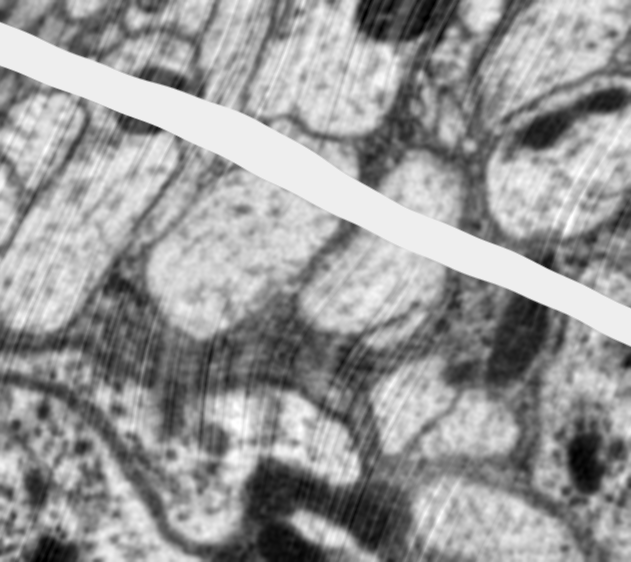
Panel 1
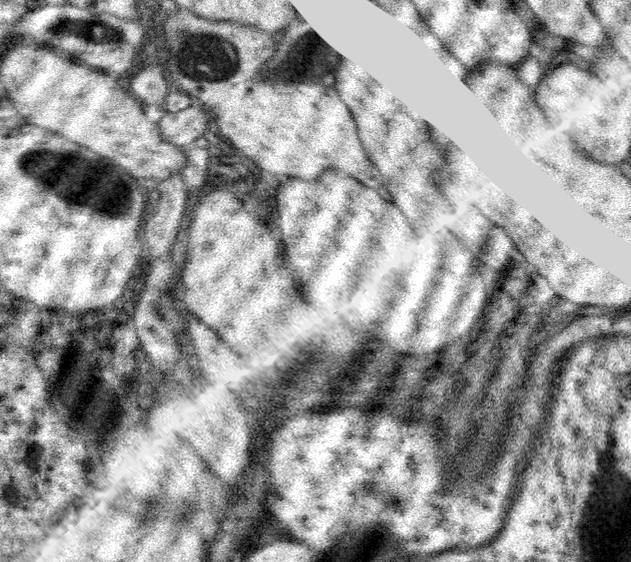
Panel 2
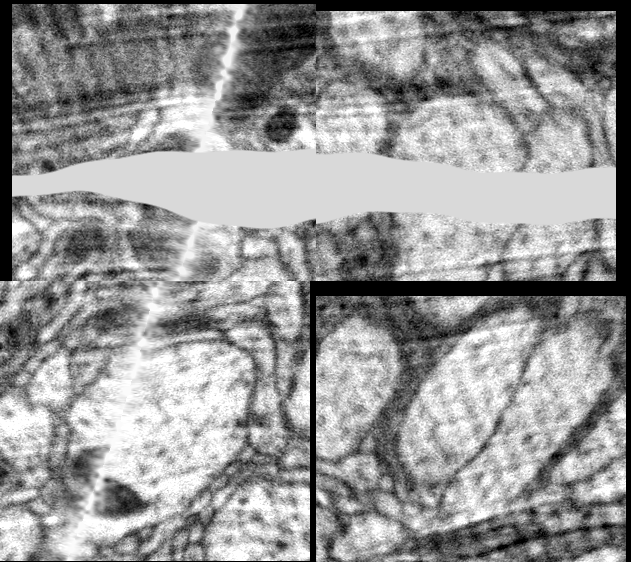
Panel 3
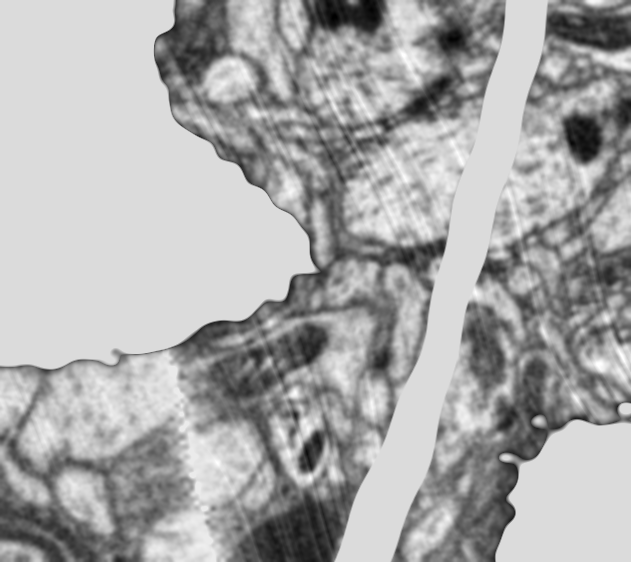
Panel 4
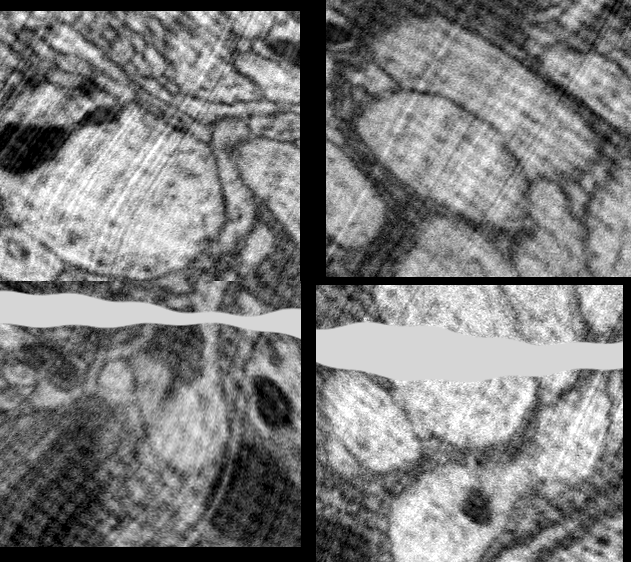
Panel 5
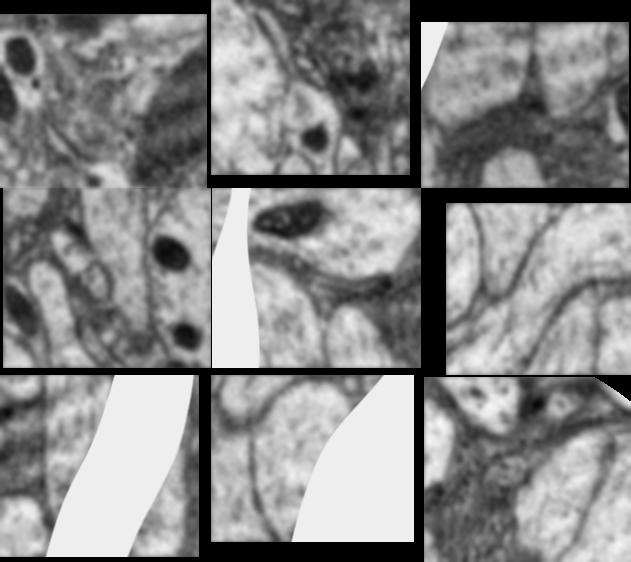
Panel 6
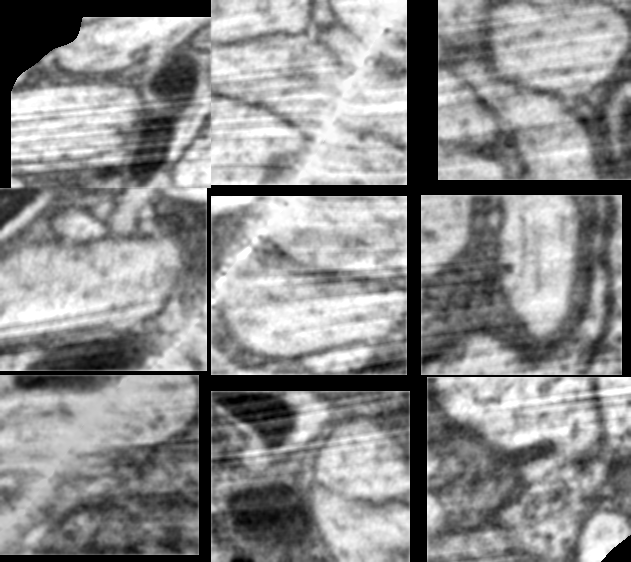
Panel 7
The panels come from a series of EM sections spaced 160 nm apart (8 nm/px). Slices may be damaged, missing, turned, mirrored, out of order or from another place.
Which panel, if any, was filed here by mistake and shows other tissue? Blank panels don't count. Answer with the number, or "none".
none

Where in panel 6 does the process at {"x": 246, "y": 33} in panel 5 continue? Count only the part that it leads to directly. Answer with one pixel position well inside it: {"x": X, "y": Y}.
{"x": 11, "y": 360}

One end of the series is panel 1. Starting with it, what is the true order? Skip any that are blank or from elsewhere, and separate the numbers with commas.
1, 2, 7, 6, 5, 3, 4

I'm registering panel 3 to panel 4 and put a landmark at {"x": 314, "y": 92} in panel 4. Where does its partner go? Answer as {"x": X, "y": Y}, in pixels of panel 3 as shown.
{"x": 320, "y": 521}

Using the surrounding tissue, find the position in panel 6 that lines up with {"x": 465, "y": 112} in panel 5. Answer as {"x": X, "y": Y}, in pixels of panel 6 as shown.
{"x": 255, "y": 456}

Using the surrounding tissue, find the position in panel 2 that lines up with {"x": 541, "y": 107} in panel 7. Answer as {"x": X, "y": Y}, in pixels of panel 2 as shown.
{"x": 553, "y": 294}

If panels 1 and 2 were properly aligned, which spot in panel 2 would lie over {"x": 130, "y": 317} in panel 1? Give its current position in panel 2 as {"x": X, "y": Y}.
{"x": 487, "y": 299}

